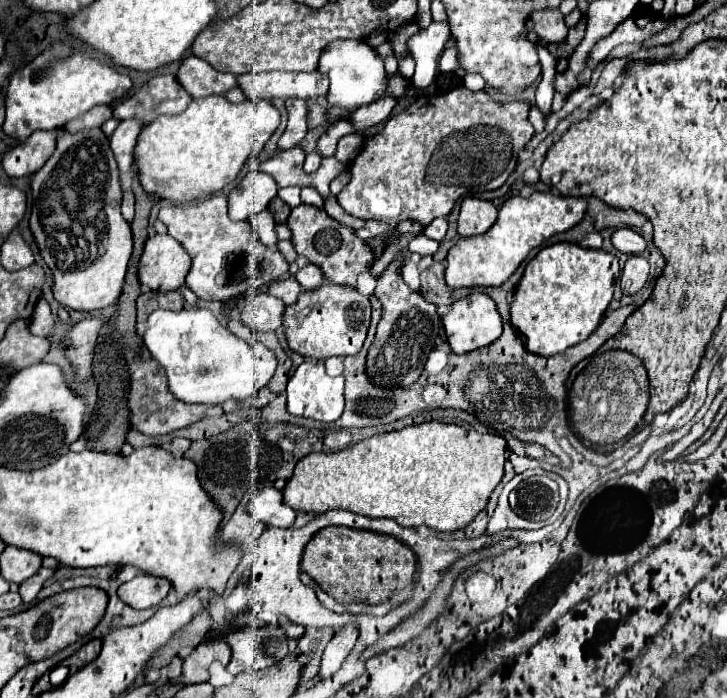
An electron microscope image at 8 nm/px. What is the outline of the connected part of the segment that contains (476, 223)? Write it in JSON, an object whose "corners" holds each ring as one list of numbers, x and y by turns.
{"corners":[[466,198,460,208,458,234,462,238,486,234,488,228,496,222,496,214,498,214,498,208,492,202,478,200,478,198]]}

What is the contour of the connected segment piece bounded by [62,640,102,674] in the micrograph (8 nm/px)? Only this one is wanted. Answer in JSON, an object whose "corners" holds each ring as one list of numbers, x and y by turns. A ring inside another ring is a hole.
{"corners":[[90,640,76,654,72,654,70,658,66,658,62,664,70,668,70,674,74,674,80,668,84,668,86,664,90,664,100,654,100,648,102,648,102,640]]}

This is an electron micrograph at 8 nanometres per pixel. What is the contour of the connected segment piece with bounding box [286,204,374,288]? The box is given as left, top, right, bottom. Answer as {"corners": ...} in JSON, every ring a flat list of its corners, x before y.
{"corners":[[300,204,292,208,286,224,292,230,292,242,296,252,300,256,306,256,312,264,316,264,328,282,356,288,358,274,370,272,374,262,374,250,354,234,354,228,332,220,322,208]]}

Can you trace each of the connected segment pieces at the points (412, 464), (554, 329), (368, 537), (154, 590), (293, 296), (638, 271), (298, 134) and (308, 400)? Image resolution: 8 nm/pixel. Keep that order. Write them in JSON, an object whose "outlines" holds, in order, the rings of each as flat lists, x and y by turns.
{"outlines":[[[424,422,366,438,340,452,304,456,282,494,292,510,322,514,340,508,370,518,392,518,406,528,428,526,438,532,456,532,466,528,486,508,490,494,504,476,504,462,506,440,502,436,480,434,446,422]],[[558,242,558,244,542,248,528,262,526,272,514,292,514,302,510,308,510,322,524,336,526,350,538,356,554,356,586,340,598,328,604,312,608,310,618,270,620,268,618,268,616,256,604,250,592,250,580,244,572,244,572,242]],[[328,526,314,534,304,548,302,572,306,572,326,594,340,604,352,602,380,604,396,592,396,588,410,588,416,576,414,552,386,534,354,530,344,526]],[[142,574,130,582,124,582,118,588,118,598,134,608,150,608,160,604,170,588,172,584,166,578]],[[288,276,288,278,280,280,280,282,274,282,274,284,268,288,268,292,270,292,272,296,276,296,276,298,282,298,284,304,290,306,290,304,294,304,294,302,298,300,298,296,302,294,302,286,296,282,296,278]],[[630,256,622,270,622,292,636,294,648,280,648,260,644,256]],[[286,100,286,112,288,112,288,126,280,136,278,142,280,150,298,146,308,132,308,104,304,100]],[[306,358,288,382,286,400,288,400,290,414,330,424,330,422,338,420,344,410,344,376,328,376,324,362]]]}

